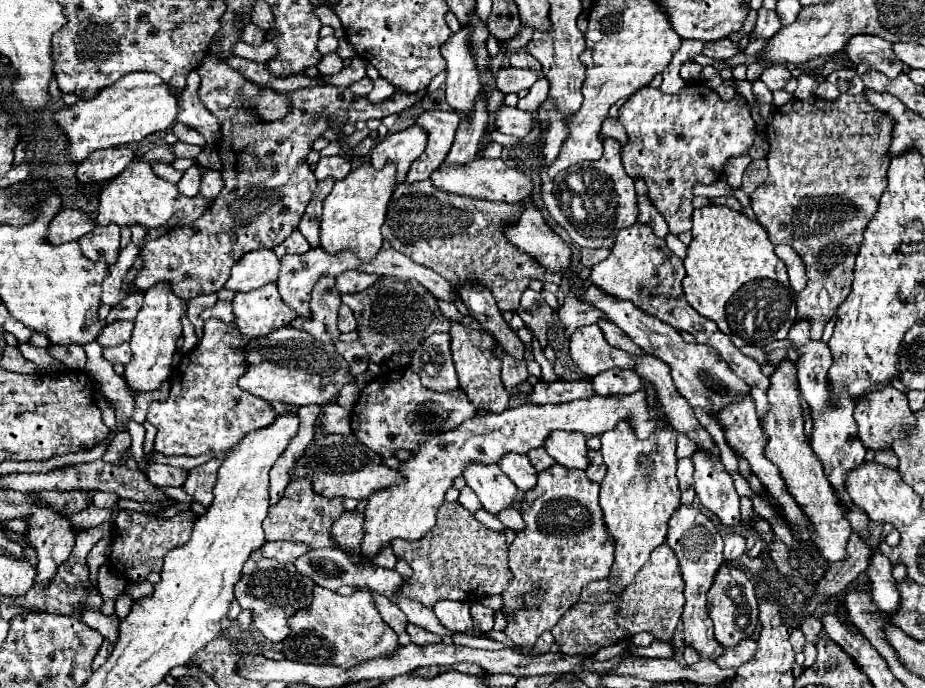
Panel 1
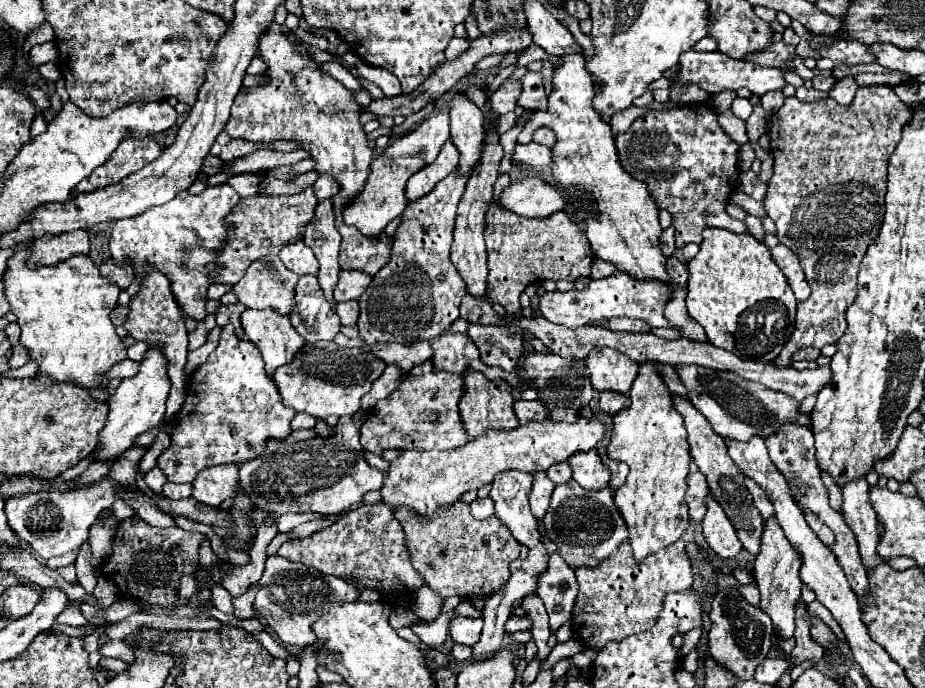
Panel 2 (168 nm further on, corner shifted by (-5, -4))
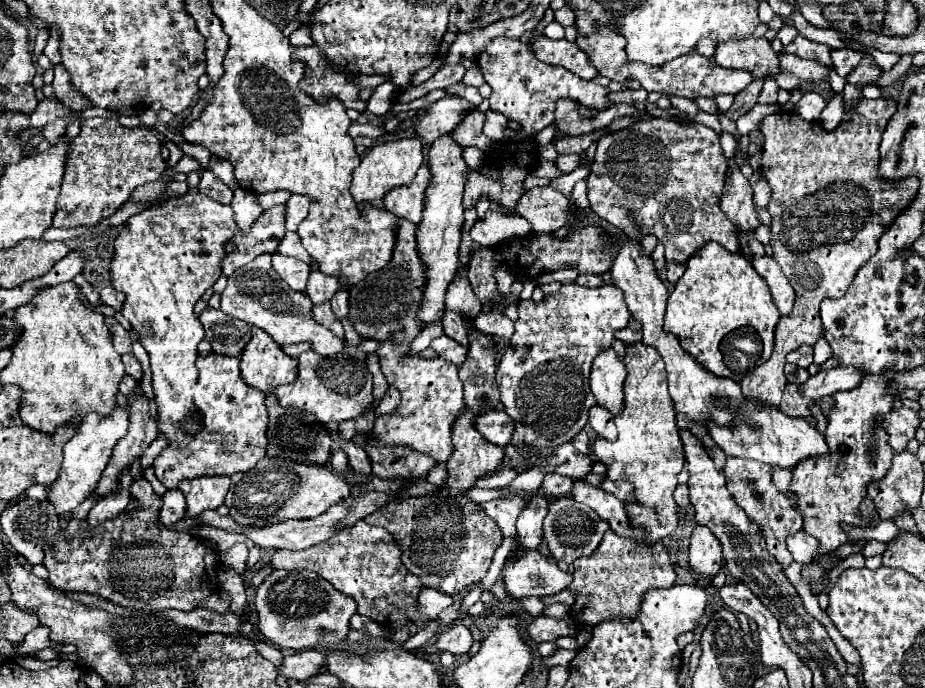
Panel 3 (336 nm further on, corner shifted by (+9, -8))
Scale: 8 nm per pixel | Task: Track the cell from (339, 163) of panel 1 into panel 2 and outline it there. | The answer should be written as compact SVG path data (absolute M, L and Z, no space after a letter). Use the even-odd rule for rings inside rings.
M320 176L314 184L314 194L318 198L318 202L324 202L328 198L332 198L338 192L338 182L330 180L330 176Z

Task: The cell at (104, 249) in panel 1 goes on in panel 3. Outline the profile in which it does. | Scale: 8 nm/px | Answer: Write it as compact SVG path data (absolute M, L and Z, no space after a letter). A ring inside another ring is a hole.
M100 288L100 300L102 300L102 304L108 304L108 306L120 310L122 302L124 302L124 294L114 288Z

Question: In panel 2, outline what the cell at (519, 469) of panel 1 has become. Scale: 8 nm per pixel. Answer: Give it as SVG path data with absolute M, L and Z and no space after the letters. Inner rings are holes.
M536 472L534 488L530 492L530 510L536 520L542 520L546 516L552 492L554 492L554 482L544 472Z

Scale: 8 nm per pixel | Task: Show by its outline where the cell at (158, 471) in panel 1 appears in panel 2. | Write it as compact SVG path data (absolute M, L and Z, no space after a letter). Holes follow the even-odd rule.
M164 484L164 496L172 498L172 500L182 500L182 498L188 498L192 494L192 486L190 484Z

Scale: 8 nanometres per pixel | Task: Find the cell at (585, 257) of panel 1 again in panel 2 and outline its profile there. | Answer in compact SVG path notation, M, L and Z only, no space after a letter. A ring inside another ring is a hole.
M596 260L594 266L592 266L592 280L598 280L598 278L606 278L606 276L612 276L616 272L614 264L606 262L606 260Z

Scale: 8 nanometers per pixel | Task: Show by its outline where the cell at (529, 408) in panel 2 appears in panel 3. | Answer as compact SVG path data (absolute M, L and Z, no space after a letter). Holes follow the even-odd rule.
M488 410L484 416L476 420L476 430L492 444L504 446L512 438L512 420L504 410Z

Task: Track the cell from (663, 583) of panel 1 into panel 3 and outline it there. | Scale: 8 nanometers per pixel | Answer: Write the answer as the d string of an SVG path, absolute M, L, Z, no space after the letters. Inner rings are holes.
M606 532L600 546L588 558L574 562L574 578L568 586L574 592L574 606L570 606L568 618L576 628L596 626L610 618L636 618L640 612L640 600L650 588L674 586L676 574L670 562L668 550L662 542L644 546L634 538L622 538L616 532Z

